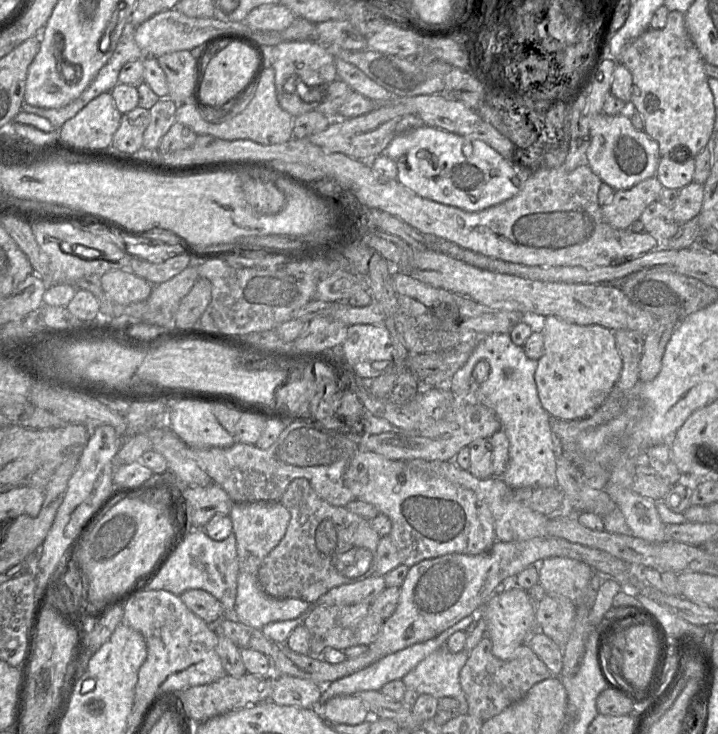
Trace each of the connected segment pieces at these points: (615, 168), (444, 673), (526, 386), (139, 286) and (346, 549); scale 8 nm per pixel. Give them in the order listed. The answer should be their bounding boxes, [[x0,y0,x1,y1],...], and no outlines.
[[587,113,660,191],[401,646,469,714],[449,333,561,489],[101,270,153,305],[257,478,381,604]]

